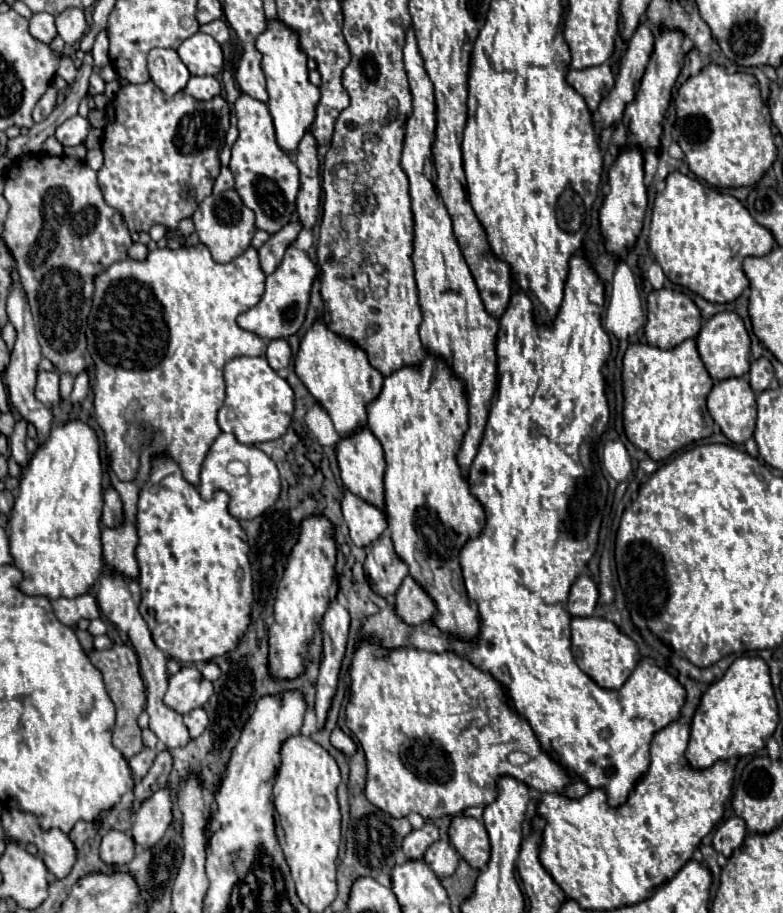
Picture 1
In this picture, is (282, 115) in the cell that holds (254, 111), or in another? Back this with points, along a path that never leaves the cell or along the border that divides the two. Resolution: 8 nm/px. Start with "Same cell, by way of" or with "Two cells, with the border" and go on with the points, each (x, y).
Two cells, with the border (267, 103), (269, 112), (273, 117), (273, 124), (275, 127), (277, 144), (279, 144), (279, 146), (285, 152), (287, 152), (287, 154), (293, 156)

